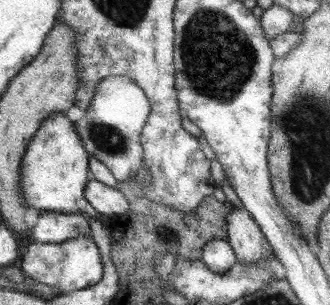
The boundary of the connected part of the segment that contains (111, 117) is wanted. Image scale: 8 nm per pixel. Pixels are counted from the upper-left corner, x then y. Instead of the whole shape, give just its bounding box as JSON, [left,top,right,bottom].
[74,76,152,182]

